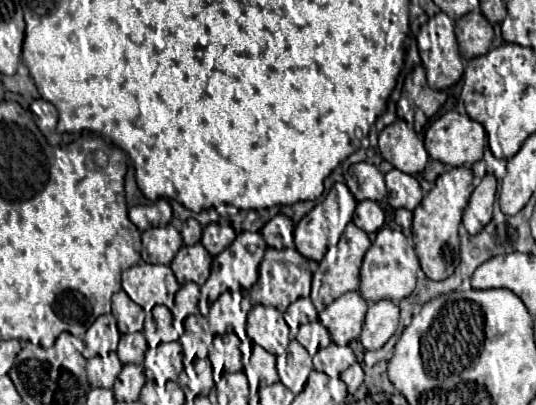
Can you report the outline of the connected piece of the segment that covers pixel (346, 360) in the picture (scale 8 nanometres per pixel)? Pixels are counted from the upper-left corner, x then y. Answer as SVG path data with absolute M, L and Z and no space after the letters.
M333 342L313 356L313 368L325 372L329 378L339 378L339 374L353 364L355 364L353 350L349 346L337 346Z

